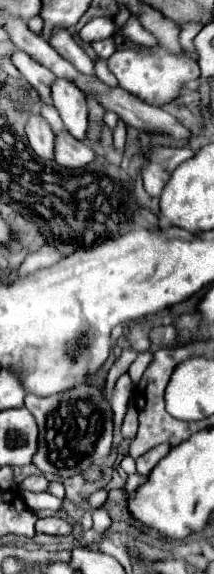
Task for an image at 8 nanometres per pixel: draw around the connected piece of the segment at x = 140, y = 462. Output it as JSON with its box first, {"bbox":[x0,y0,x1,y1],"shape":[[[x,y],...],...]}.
{"bbox":[136,444,170,476],"shape":[[[160,444],[160,446],[152,448],[150,452],[146,452],[144,456],[140,456],[140,458],[136,460],[138,474],[148,476],[148,474],[150,474],[150,470],[152,470],[160,460],[162,460],[162,456],[166,456],[166,454],[168,454],[168,450],[170,450],[170,446],[168,446],[168,444]]]}

